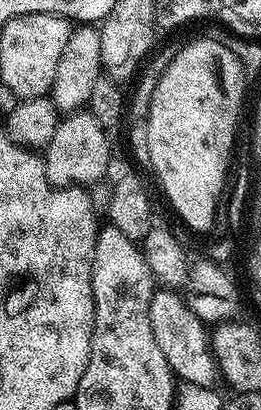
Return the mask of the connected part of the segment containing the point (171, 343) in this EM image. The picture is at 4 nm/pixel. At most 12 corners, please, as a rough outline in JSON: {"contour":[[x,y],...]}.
{"contour":[[154,289],[151,332],[182,383],[219,380],[210,331],[176,290]]}

